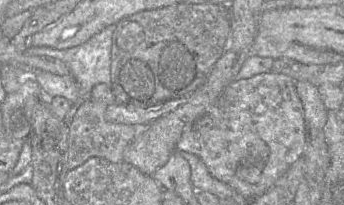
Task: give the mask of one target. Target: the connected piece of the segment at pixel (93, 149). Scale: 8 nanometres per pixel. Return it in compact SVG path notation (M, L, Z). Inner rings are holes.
M104 83L95 85L89 98L80 102L69 124L66 159L68 170L81 166L92 157L103 158L112 163L123 162L125 149L149 128L150 124L123 124L107 121L105 111L114 104L116 99L112 87Z

